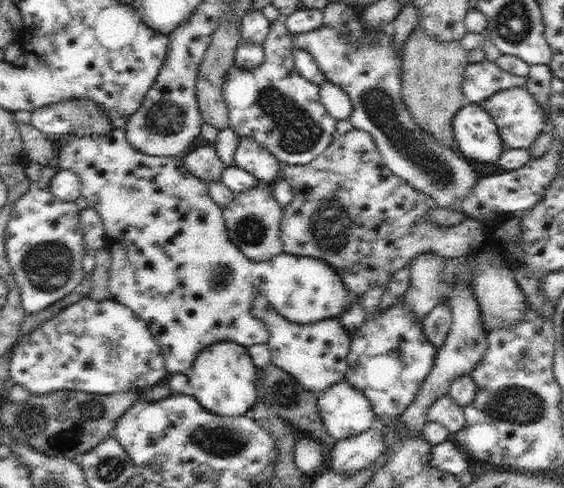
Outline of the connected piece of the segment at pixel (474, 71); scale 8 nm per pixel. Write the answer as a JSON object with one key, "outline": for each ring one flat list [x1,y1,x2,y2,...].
{"outline":[[494,62,469,63,465,68,462,92,466,103,482,104,498,91,526,85,525,77,511,75]]}

